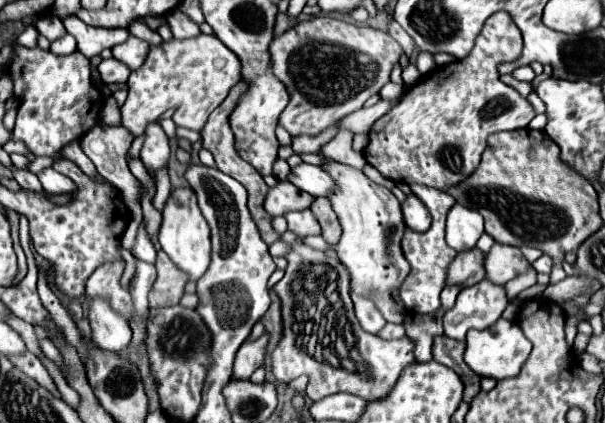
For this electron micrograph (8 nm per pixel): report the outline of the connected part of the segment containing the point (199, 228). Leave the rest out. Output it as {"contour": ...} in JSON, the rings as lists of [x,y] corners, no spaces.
{"contour":[[[189,188],[175,190],[163,208],[163,222],[159,228],[159,242],[163,252],[171,258],[171,262],[189,276],[191,282],[197,282],[211,264],[211,236],[209,236],[209,224],[205,222],[195,192]]]}

